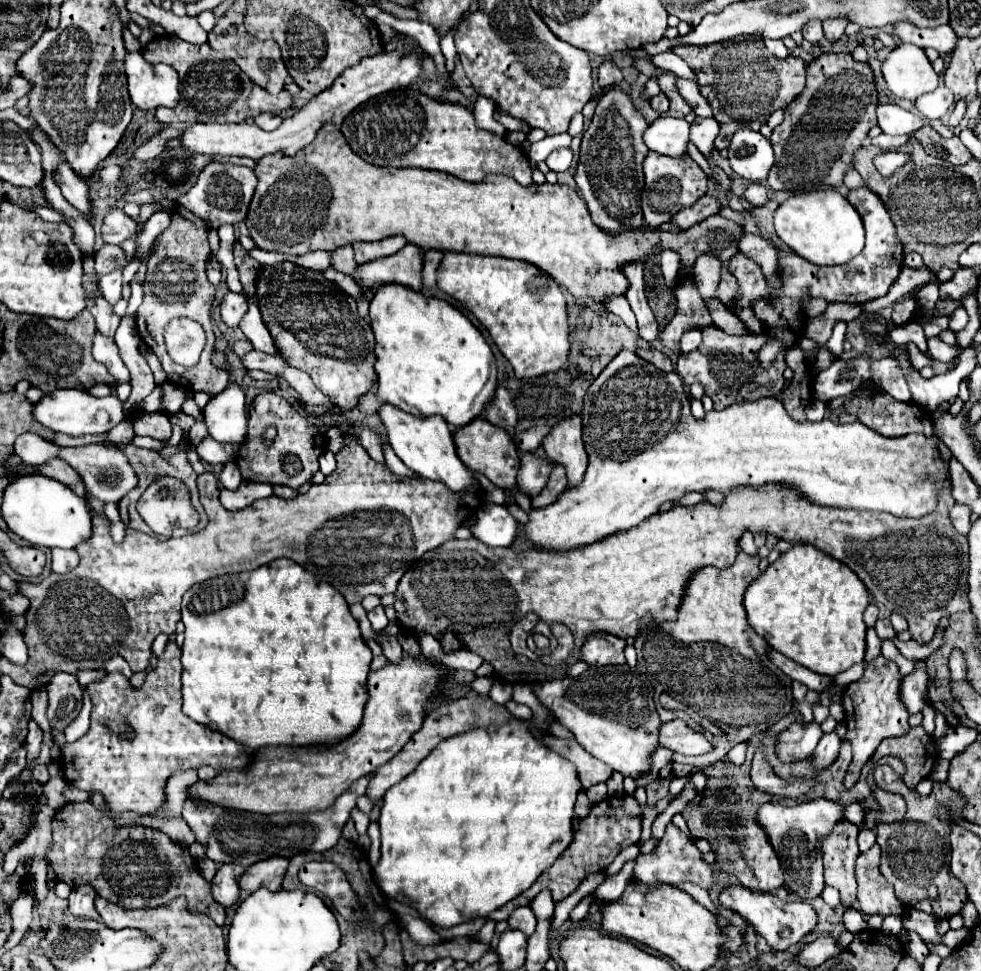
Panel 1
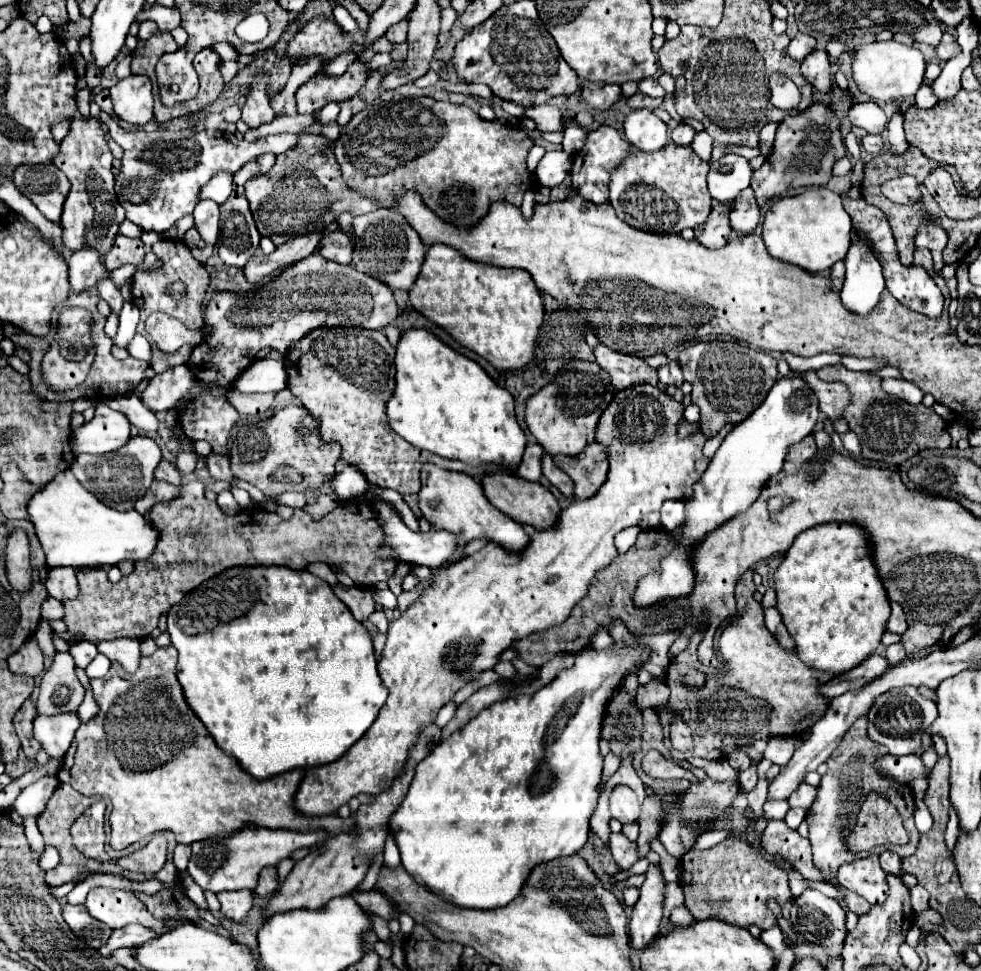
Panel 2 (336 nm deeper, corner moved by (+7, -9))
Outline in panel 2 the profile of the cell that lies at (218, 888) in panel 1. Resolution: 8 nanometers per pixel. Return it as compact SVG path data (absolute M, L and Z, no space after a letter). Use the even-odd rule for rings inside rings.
M233 890L233 892L219 892L217 894L221 902L221 914L225 918L231 918L235 922L243 920L245 914L251 910L253 892L251 890Z

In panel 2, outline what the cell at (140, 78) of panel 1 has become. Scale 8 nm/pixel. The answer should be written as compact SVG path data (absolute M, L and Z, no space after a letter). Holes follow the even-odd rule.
M127 76L119 80L109 96L115 112L131 124L147 124L153 120L153 84L147 76Z

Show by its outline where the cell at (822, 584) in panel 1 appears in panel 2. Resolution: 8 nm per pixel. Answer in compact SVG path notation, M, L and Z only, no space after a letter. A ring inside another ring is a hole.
M823 524L801 532L775 570L777 610L795 640L797 656L811 668L843 674L877 648L891 614L871 564L867 534L855 524Z

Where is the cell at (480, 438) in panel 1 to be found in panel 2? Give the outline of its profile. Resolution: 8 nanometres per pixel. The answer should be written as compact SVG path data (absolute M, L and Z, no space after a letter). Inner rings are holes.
M495 472L495 474L483 476L481 486L483 486L483 494L487 496L487 500L503 514L515 518L519 524L529 524L533 528L549 528L555 524L555 520L561 512L561 506L555 500L555 496L539 482L527 482L519 476L507 474L507 472Z

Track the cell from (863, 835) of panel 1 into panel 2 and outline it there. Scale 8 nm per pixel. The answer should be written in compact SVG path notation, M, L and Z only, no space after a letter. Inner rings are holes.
M885 850L885 852L881 852L879 854L879 860L881 860L881 868L885 870L885 872L893 872L893 874L899 874L901 872L901 868L899 868L899 854L895 854L895 852L889 852L889 850Z

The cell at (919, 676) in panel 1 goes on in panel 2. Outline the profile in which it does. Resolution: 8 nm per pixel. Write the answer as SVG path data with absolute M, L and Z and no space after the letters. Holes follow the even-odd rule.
M903 686L893 688L891 692L885 692L873 702L873 708L867 716L867 732L875 744L883 744L889 748L889 754L893 756L905 756L915 754L921 746L921 736L929 728L929 724L937 716L937 704L917 692L915 686Z

